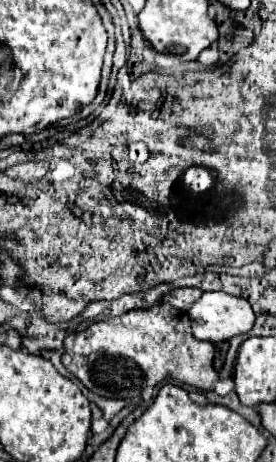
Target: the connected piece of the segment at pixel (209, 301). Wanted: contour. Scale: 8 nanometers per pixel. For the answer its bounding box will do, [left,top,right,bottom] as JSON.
[190,292,254,342]

